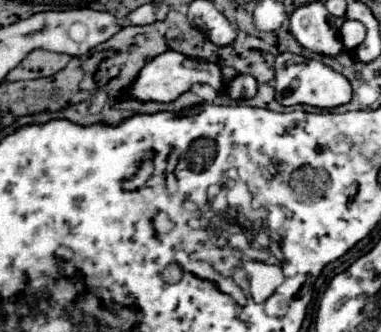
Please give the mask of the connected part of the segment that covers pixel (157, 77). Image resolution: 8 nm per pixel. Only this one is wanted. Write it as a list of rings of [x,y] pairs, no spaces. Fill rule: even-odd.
[[[165,51],[144,66],[138,77],[124,89],[123,97],[137,97],[141,101],[169,103],[169,101],[177,99],[181,94],[190,90],[195,83],[207,83],[215,91],[219,91],[223,87],[219,65],[215,65],[211,61],[203,61],[203,59],[191,59],[191,57],[177,53],[177,51]]]

